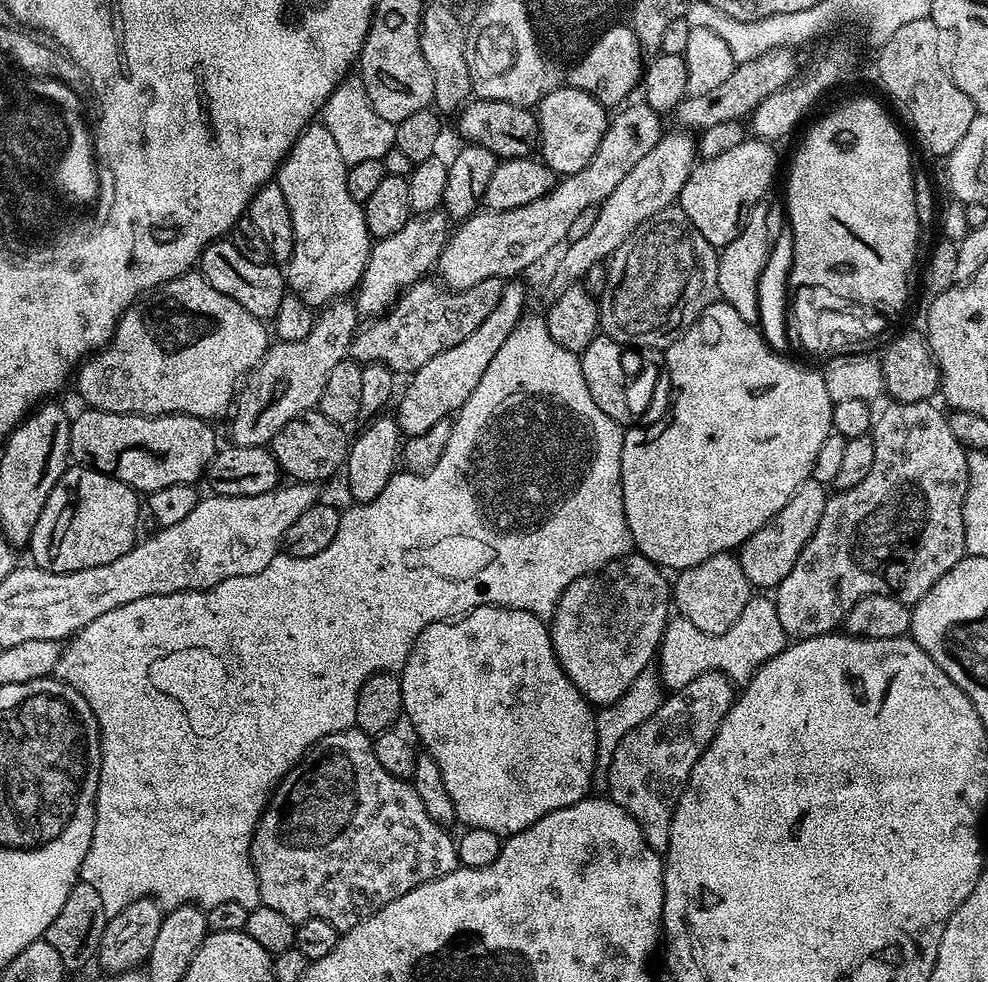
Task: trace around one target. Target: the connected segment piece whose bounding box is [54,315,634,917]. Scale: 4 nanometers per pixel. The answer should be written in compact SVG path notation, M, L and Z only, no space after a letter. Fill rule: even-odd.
M525 315L510 338L506 338L502 350L494 354L490 366L486 366L486 374L482 374L482 382L474 386L474 394L470 394L455 413L450 442L446 442L438 466L421 476L407 470L397 471L390 482L386 482L386 490L382 490L378 498L344 508L340 513L338 534L326 550L306 558L278 554L266 570L249 576L226 578L226 582L218 582L218 586L204 592L175 592L126 602L126 606L106 610L102 618L94 618L94 622L71 637L63 645L54 676L86 698L100 731L100 777L94 834L90 838L90 850L86 850L86 858L80 867L79 879L98 890L108 917L126 910L130 902L147 896L165 910L183 904L194 904L207 910L222 902L238 902L250 910L257 908L261 904L260 887L251 854L256 825L260 823L260 817L281 778L304 758L308 749L323 736L355 725L358 690L362 690L362 682L366 682L368 676L375 672L399 673L418 634L422 634L426 625L439 620L453 621L487 604L526 610L541 618L551 617L570 582L579 576L591 576L633 551L620 481L624 433L625 429L616 424L614 418L602 414L594 398L590 398L586 378L582 378L579 355L558 346L558 342L550 338L543 315Z

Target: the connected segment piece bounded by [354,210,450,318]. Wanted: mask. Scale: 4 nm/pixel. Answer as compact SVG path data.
M443 210L416 214L406 222L406 226L402 226L402 230L398 230L398 234L390 234L390 238L373 243L364 277L354 293L356 311L361 317L383 316L408 285L427 277L431 273L428 271L439 265L440 255L450 235L448 224L450 217Z

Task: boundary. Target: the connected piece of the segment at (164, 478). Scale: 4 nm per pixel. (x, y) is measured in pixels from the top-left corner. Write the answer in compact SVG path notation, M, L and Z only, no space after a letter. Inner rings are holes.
M91 406L85 407L85 412L80 412L77 416L73 415L70 420L68 429L68 450L71 459L77 465L86 468L96 468L100 472L104 472L107 476L118 478L122 482L126 482L131 488L136 489L140 494L151 494L162 490L166 486L178 486L179 484L196 484L197 481L207 473L208 464L218 451L218 443L216 444L216 432L211 427L209 421L199 420L197 416L133 416L132 414L122 414L121 412L103 412Z

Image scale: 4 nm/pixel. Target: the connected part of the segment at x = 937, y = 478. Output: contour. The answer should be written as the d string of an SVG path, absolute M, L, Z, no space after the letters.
M923 400L922 402L910 402L909 404L889 403L889 408L884 413L875 417L870 433L874 442L874 466L870 466L870 474L858 482L858 486L846 488L829 495L826 502L826 510L822 510L822 518L818 521L818 530L806 542L802 554L798 554L798 562L794 562L794 570L782 578L782 582L774 589L774 599L778 618L782 622L782 630L793 640L809 640L815 636L827 636L835 633L843 625L848 611L862 599L870 594L886 594L898 598L906 605L914 606L946 574L958 561L964 559L966 553L966 526L964 525L964 503L966 502L966 490L968 489L968 452L954 438L950 431L947 415L935 408L935 403Z

